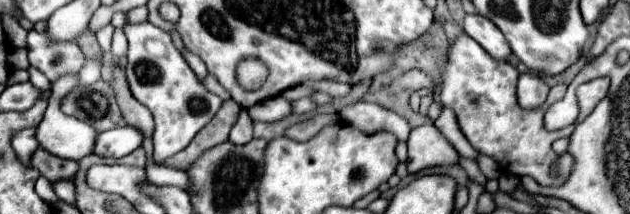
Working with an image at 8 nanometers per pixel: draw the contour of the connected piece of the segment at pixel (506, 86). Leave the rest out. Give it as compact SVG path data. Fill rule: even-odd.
M469 35L457 37L457 41L447 51L447 61L443 69L443 89L441 89L441 105L455 111L459 127L467 141L479 151L493 157L503 169L513 175L529 175L541 185L562 185L568 179L574 165L574 159L566 153L557 155L551 149L551 143L559 137L567 137L573 133L575 125L565 127L561 131L543 129L543 115L551 103L563 97L563 85L555 85L549 91L543 107L537 111L527 111L517 103L517 69L507 61L493 59L477 41ZM554 167L558 171L554 173Z

